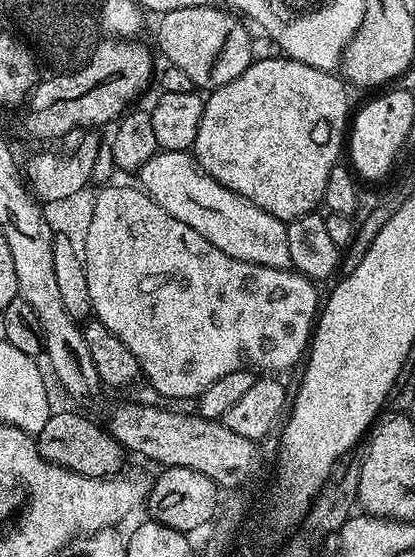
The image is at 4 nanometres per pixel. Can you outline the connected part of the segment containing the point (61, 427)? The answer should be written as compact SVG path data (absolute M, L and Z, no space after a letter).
M71 410L52 413L49 424L45 424L37 436L37 445L46 462L53 466L64 466L86 478L107 480L124 469L125 451L114 435L90 422L85 415L74 414Z

